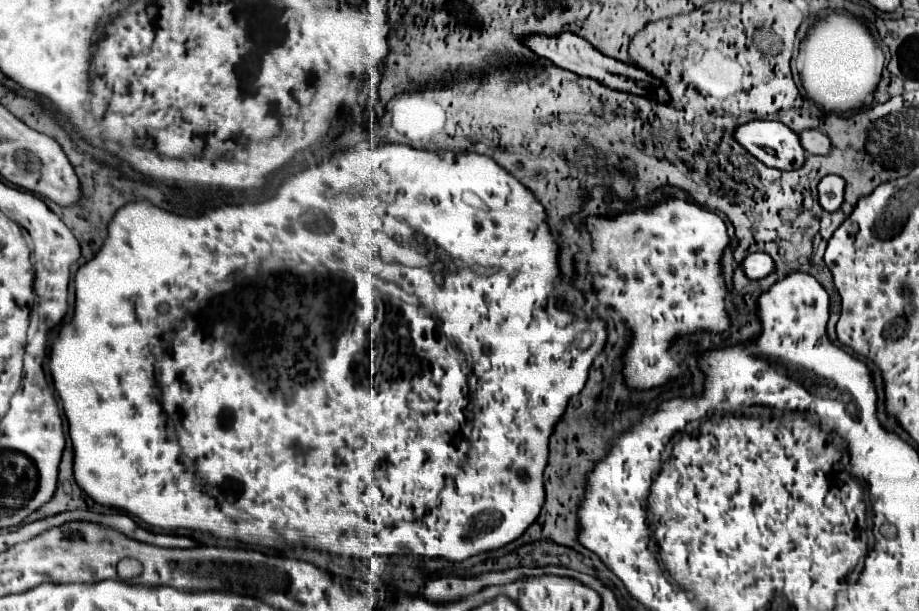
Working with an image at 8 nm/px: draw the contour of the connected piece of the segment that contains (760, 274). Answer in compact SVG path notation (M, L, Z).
M751 253L743 259L741 267L749 279L763 279L773 271L773 259L767 253Z

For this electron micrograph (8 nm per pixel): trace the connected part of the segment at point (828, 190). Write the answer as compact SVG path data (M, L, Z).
M837 175L823 177L817 185L819 205L825 211L837 211L843 203L843 189L845 189L845 181L841 177L837 177Z

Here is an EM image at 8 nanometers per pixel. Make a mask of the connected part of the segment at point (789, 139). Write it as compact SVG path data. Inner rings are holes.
M753 121L753 123L747 123L747 125L741 125L735 129L735 141L745 149L749 151L755 159L759 159L761 163L765 163L767 167L775 167L775 169L797 169L803 165L803 159L805 159L805 151L803 147L799 145L799 137L797 133L789 131L783 123L777 123L777 121ZM763 147L771 147L777 155L771 157L763 151Z

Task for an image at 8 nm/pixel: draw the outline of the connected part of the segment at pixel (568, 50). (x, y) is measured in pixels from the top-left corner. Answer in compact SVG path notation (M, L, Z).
M561 33L561 35L525 35L523 37L523 45L533 51L537 57L541 59L547 59L551 61L553 65L561 67L561 69L567 69L567 71L573 71L581 77L591 77L591 79L597 79L601 81L603 85L611 87L611 89L617 89L617 91L629 91L629 93L637 93L637 95L647 95L647 97L657 97L659 93L659 101L667 101L667 93L665 89L661 87L661 83L653 77L649 77L645 71L633 67L633 65L627 65L627 63L621 63L621 61L615 61L611 57L605 57L601 55L597 49L593 49L585 39L573 35L573 33Z

